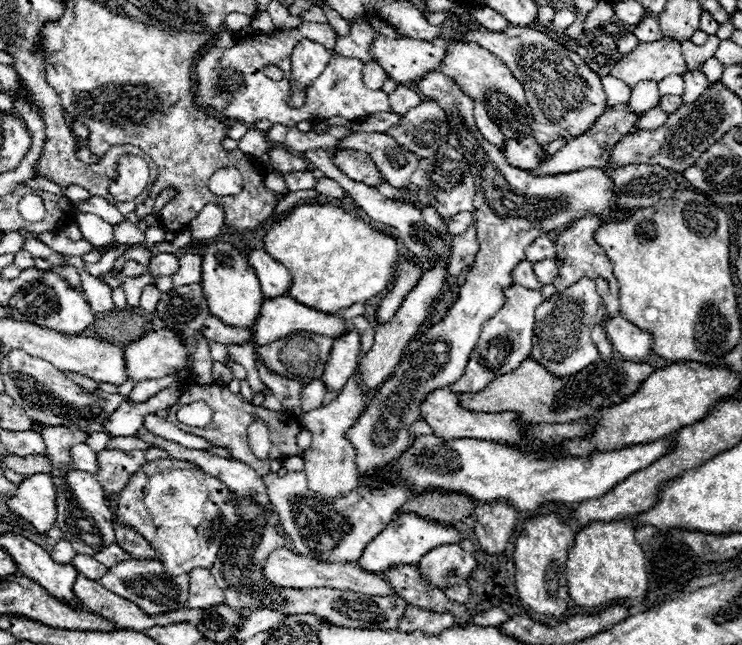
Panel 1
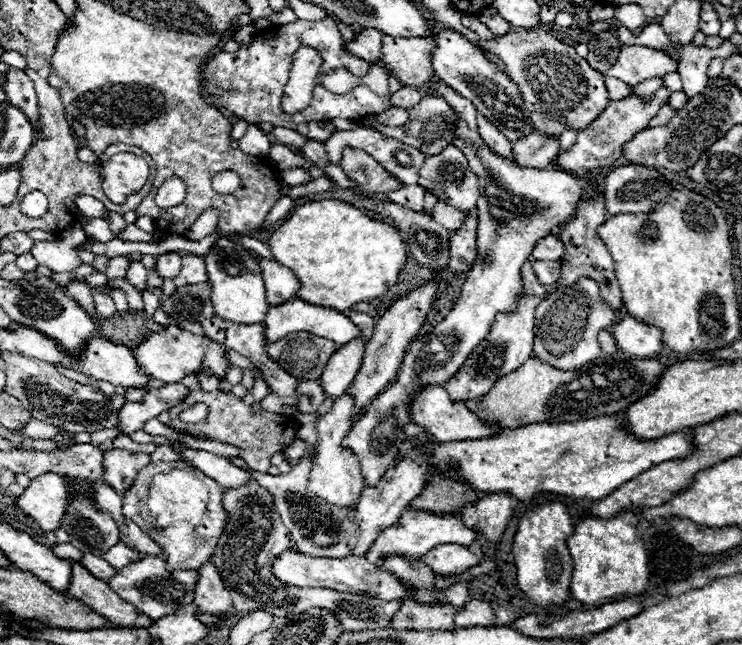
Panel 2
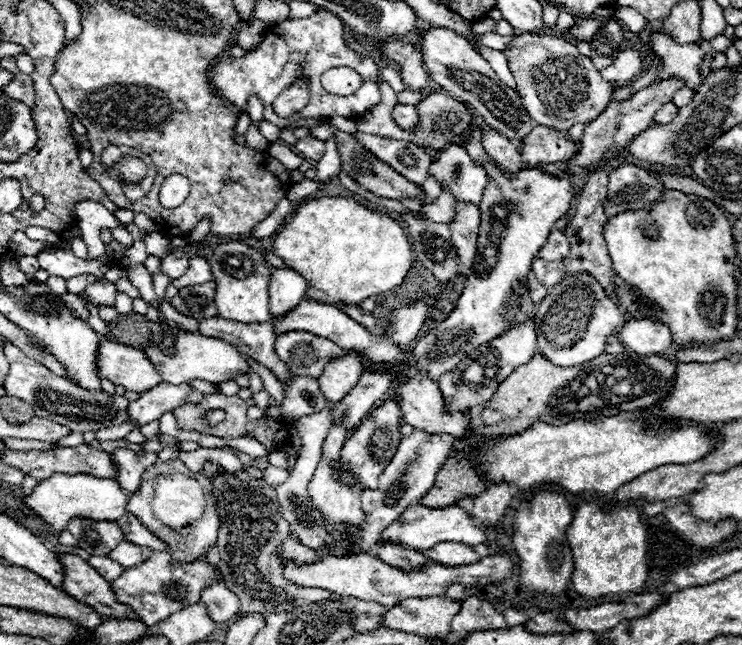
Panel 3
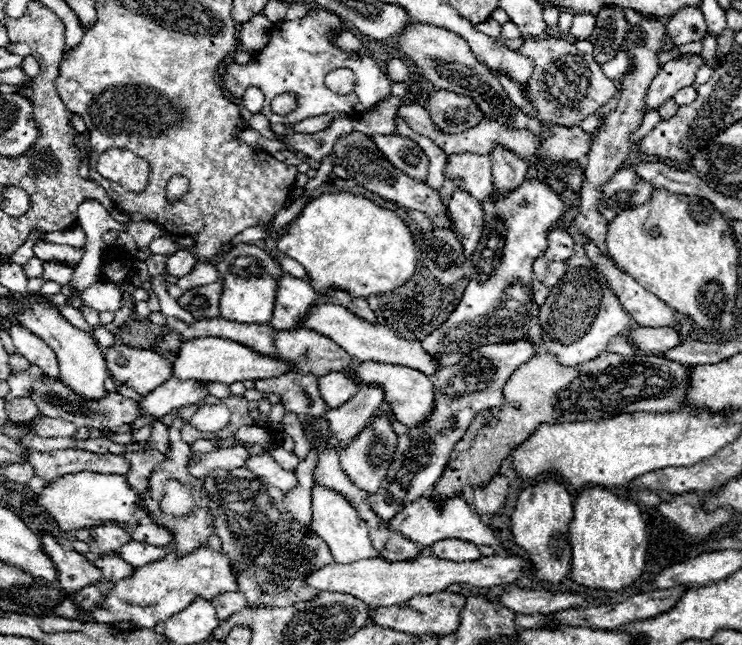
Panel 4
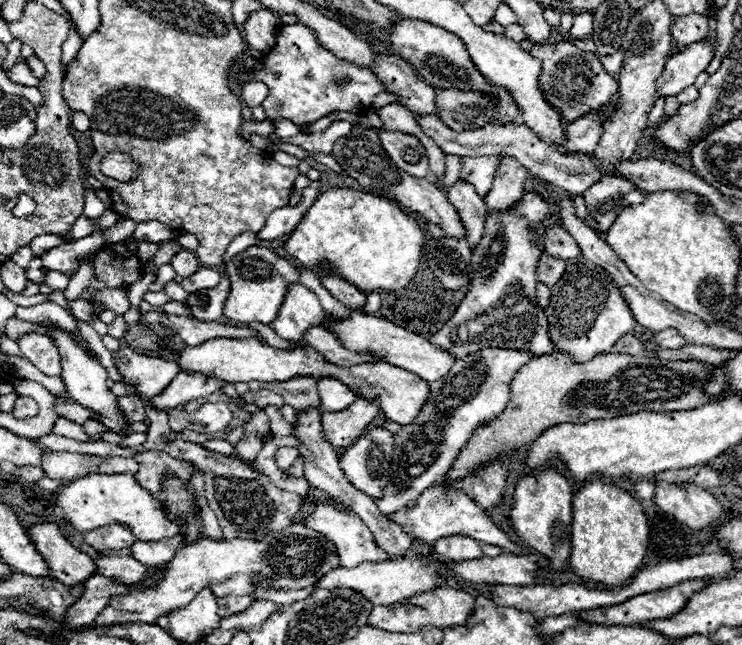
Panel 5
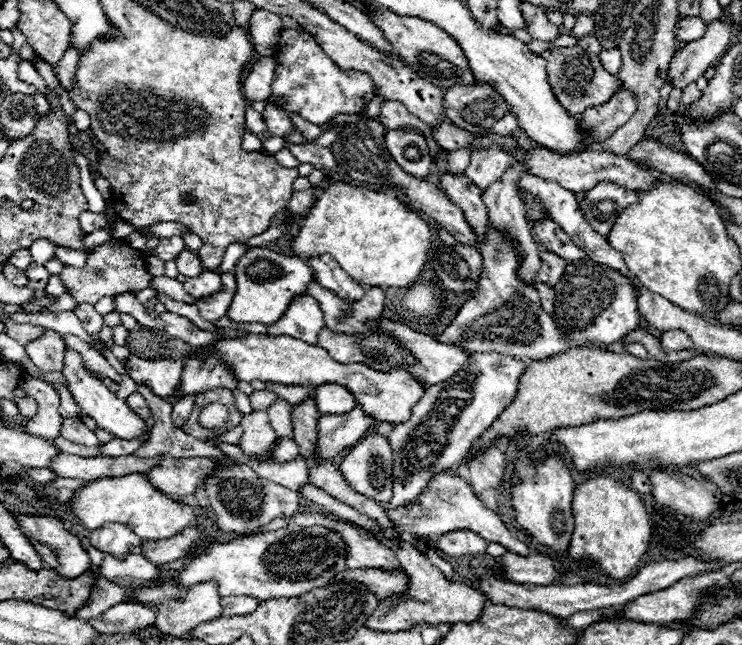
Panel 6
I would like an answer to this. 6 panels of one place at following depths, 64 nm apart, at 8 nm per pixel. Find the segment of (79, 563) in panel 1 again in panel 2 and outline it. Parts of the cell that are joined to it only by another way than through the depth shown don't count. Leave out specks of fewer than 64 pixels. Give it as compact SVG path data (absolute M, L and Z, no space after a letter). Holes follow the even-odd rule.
M84 554L80 558L80 562L82 562L82 566L86 566L90 570L90 574L96 574L98 580L108 580L116 572L106 560L102 560L98 556L92 556L92 554Z

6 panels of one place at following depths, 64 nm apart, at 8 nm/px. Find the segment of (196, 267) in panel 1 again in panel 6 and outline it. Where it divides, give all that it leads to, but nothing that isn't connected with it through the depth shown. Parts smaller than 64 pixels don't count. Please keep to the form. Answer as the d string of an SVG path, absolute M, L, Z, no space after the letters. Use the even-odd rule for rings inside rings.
M204 270L198 278L188 278L184 282L184 288L190 296L194 298L202 298L202 296L210 296L214 292L218 292L222 286L220 282L220 274L212 272L212 270Z

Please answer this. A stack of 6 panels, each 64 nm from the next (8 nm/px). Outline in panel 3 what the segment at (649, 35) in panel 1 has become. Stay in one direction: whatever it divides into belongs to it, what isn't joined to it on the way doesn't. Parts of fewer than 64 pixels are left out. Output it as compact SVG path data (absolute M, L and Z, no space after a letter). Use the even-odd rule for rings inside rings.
M654 30L654 34L650 34L650 38L646 42L664 60L664 70L660 74L664 78L666 78L666 74L678 74L680 78L684 78L686 86L694 92L702 84L700 64L702 64L704 56L716 54L716 50L706 40L702 44L682 46L682 44L676 44L670 36L666 36L660 30Z

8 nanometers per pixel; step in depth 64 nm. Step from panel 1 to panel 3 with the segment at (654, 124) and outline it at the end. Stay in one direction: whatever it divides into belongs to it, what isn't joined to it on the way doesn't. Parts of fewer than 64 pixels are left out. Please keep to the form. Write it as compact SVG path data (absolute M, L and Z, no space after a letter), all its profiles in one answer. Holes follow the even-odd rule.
M668 102L668 104L662 106L662 108L658 110L658 114L654 116L654 124L666 124L666 122L670 122L676 114L678 114L678 108L676 108L672 102Z

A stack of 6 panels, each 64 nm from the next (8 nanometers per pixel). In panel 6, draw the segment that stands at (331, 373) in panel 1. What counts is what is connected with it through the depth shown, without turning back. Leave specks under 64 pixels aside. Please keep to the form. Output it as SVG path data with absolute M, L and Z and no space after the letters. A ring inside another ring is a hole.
M320 384L316 390L320 414L344 414L356 406L354 396L340 384Z

